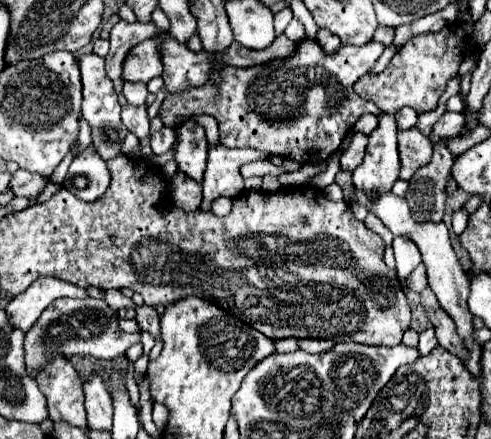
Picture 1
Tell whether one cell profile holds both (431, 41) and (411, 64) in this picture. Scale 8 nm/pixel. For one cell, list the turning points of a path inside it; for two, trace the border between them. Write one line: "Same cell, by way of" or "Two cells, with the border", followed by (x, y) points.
Same cell, by way of (425, 51)

